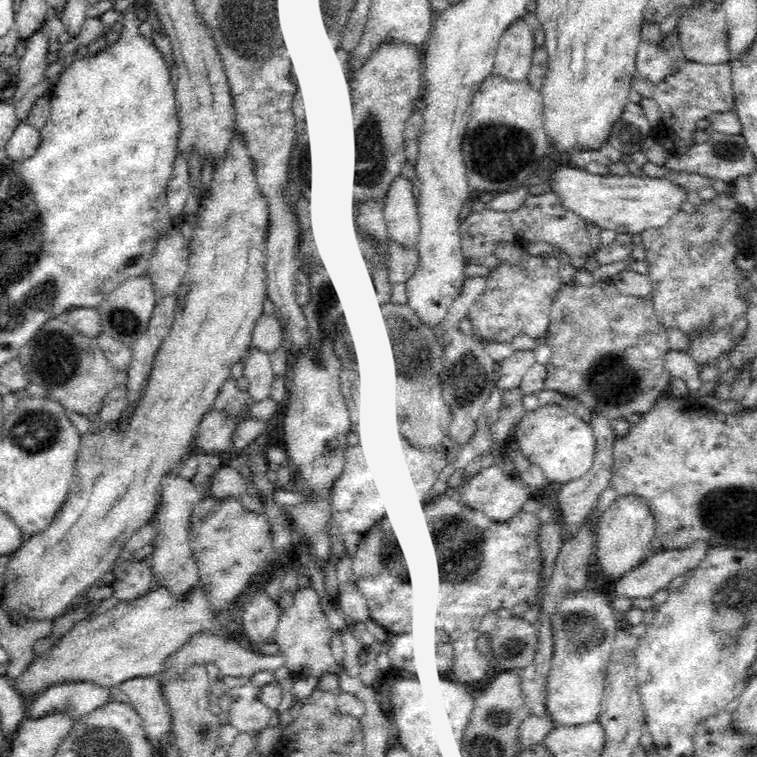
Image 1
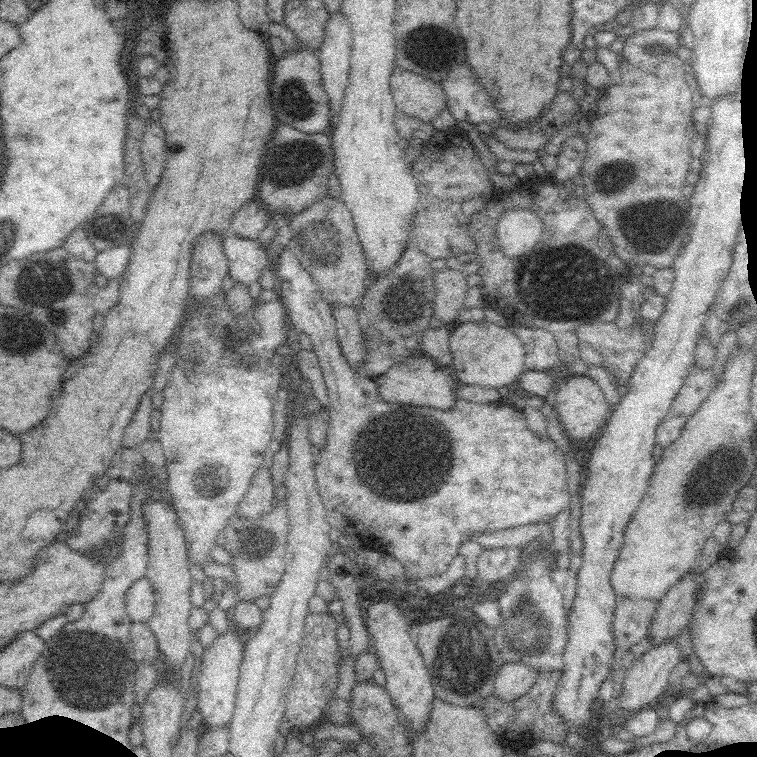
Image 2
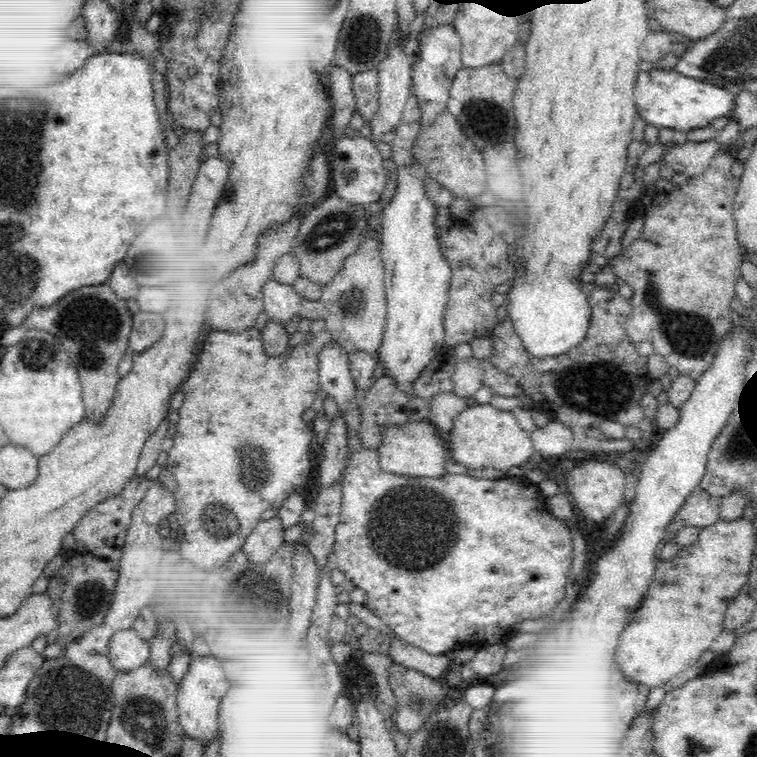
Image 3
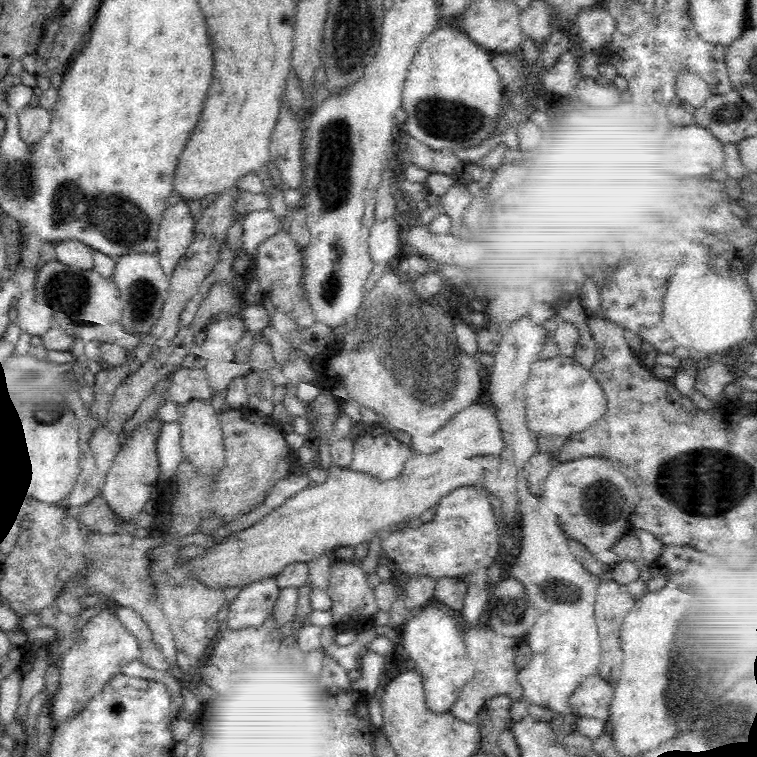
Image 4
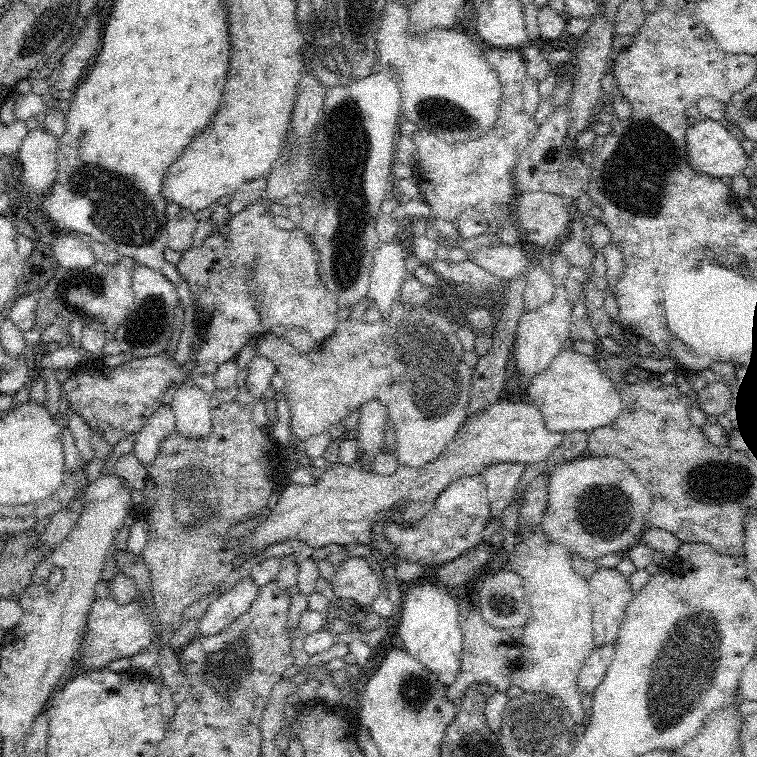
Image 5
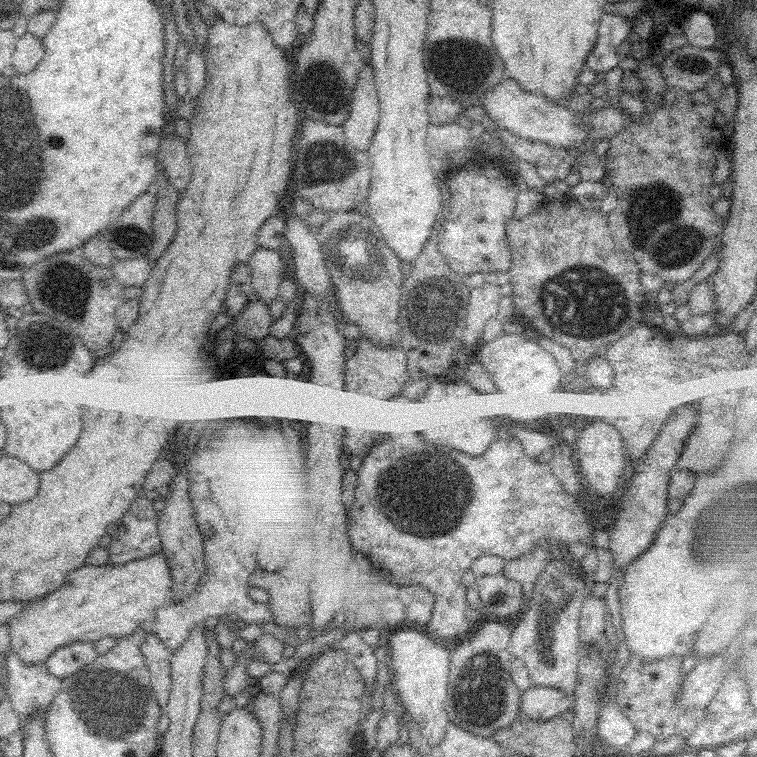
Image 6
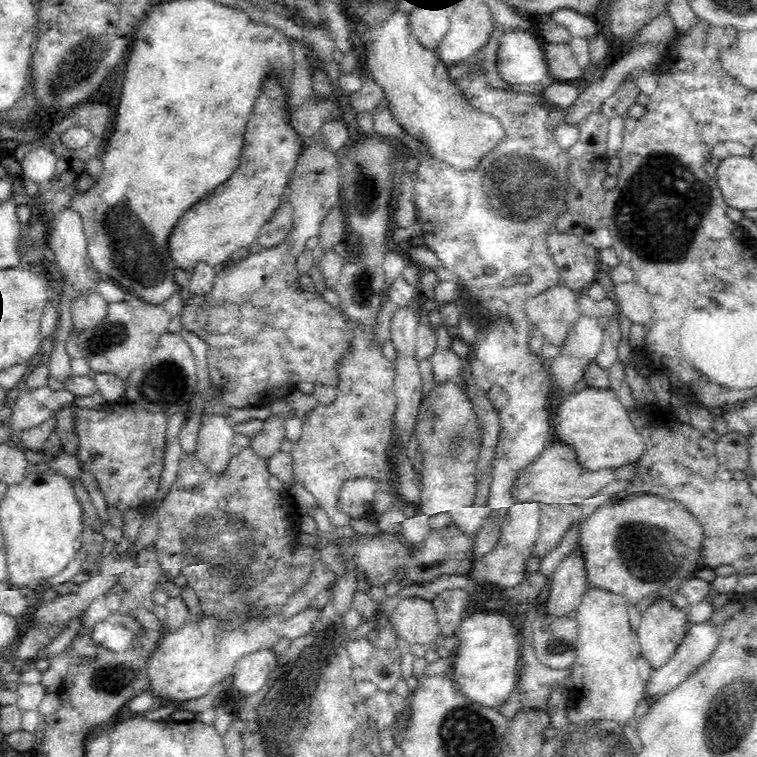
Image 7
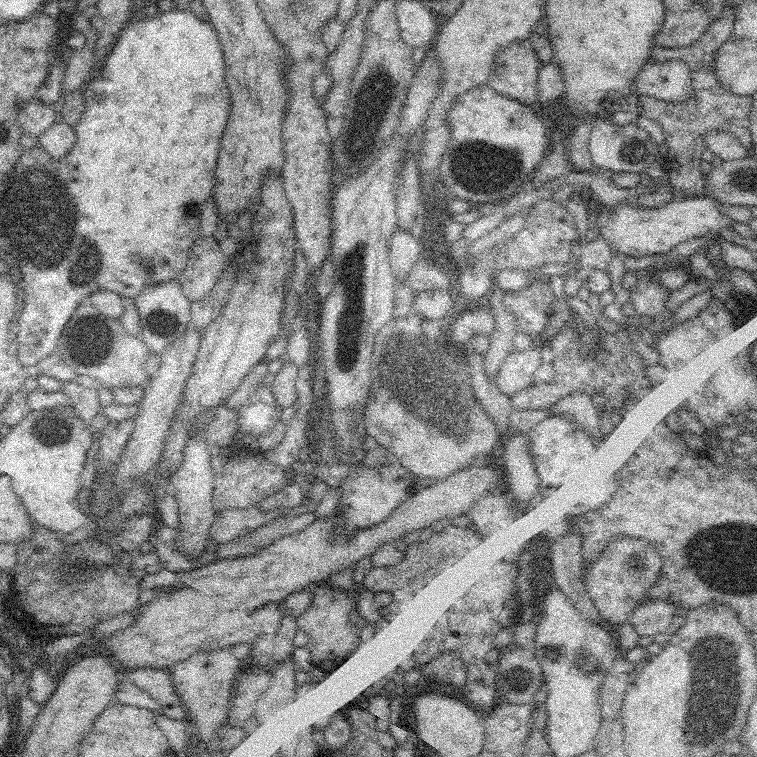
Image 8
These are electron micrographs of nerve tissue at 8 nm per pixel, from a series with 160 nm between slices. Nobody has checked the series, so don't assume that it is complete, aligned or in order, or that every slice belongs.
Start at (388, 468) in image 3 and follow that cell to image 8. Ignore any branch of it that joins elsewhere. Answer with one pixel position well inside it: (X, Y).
(492, 516)

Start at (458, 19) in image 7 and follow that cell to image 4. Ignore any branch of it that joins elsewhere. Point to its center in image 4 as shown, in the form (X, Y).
(348, 135)

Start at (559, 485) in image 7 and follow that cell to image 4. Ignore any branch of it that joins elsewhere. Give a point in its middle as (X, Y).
(350, 508)

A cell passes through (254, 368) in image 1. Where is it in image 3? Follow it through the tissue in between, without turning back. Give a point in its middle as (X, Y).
(281, 302)

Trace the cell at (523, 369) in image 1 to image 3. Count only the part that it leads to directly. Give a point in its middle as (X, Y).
(469, 376)

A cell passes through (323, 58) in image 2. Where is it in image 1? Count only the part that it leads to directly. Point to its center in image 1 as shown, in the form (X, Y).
(402, 220)

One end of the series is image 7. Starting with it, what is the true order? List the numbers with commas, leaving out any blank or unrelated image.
7, 5, 4, 8, 1, 6, 2, 3

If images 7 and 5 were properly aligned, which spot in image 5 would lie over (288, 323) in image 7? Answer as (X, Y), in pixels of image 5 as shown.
(269, 272)

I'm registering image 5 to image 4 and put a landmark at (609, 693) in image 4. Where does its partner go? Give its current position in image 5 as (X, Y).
(600, 689)

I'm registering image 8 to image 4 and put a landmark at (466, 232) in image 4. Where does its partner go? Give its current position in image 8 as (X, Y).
(485, 277)

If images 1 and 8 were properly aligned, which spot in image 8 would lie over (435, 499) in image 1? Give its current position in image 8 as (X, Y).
(423, 514)

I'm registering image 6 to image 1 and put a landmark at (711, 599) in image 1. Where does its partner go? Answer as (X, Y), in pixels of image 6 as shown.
(682, 541)

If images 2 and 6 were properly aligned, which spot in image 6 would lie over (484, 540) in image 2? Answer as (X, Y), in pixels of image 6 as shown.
(506, 581)

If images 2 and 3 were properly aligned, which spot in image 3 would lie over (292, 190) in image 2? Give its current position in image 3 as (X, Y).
(333, 249)

